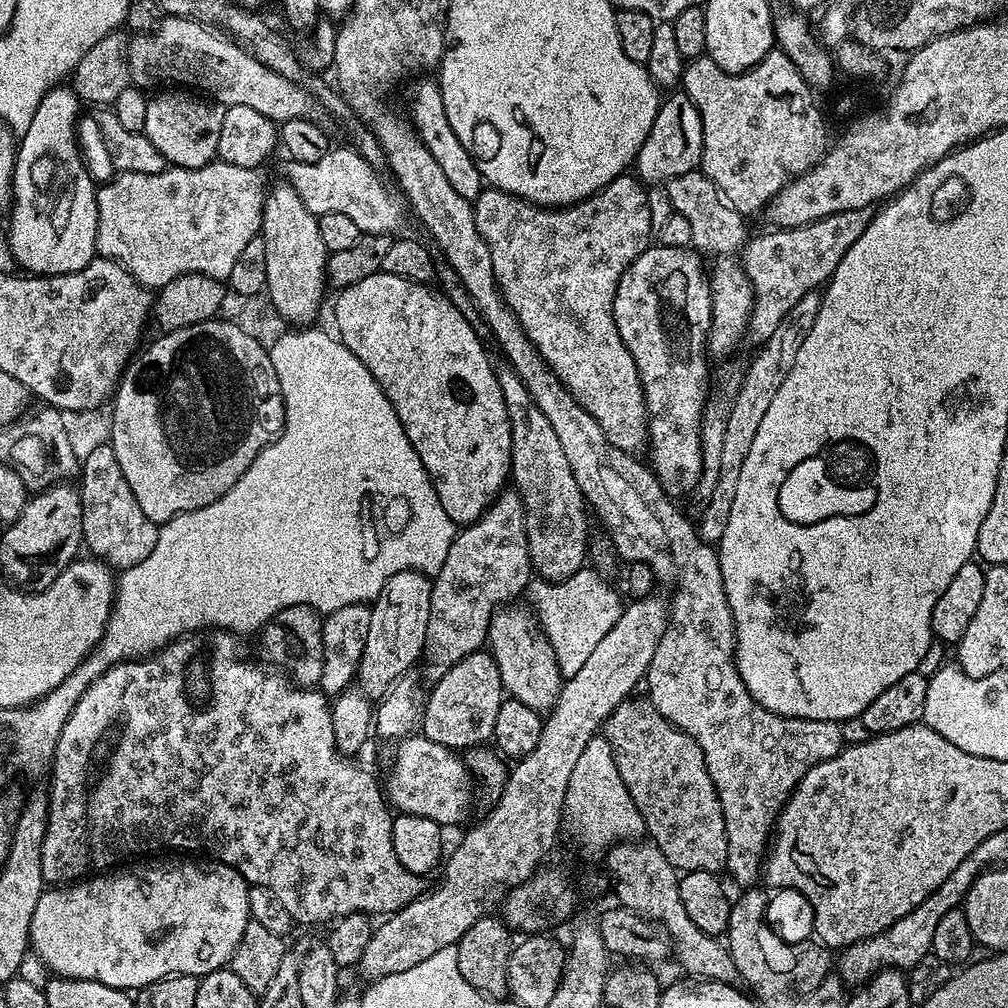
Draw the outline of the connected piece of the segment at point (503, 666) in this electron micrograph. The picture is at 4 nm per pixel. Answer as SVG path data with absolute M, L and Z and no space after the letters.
M512 606L497 609L491 618L488 650L498 666L505 693L538 713L547 713L555 707L563 688L564 677L558 666L556 651L531 611L508 607Z

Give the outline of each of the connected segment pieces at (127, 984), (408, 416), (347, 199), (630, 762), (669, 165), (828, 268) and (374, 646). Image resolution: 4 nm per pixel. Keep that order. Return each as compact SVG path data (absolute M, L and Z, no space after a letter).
M160 858L133 868L120 866L67 886L52 886L40 895L28 938L31 951L40 957L49 973L102 982L121 990L139 990L171 976L199 978L231 961L250 919L248 881L229 864L199 864L196 858L156 859Z
M375 272L370 274L370 278L362 278L349 288L339 289L336 295L336 328L338 338L349 350L370 370L370 374L378 382L390 400L402 426L406 430L406 438L410 438L410 446L422 458L422 466L428 472L428 477L432 480L434 490L438 494L438 502L442 502L442 510L452 519L453 524L457 526L467 526L473 524L475 520L480 519L488 505L492 503L494 497L505 487L504 479L507 481L510 476L509 468L511 466L511 430L510 422L507 418L506 404L503 402L502 389L498 384L496 369L493 362L488 361L488 352L485 341L482 341L471 329L470 323L466 318L462 318L458 310L454 308L443 291L428 288L427 283L419 280L407 280L401 276L395 276L389 272Z
M333 147L318 162L289 163L287 183L306 202L306 210L316 217L322 214L346 214L362 234L383 237L383 232L392 232L404 224L406 201L399 191L388 192L380 181L378 173L364 156L359 156L352 148Z
M641 696L631 697L627 700L619 701L612 711L609 713L608 719L602 725L602 734L607 739L615 755L615 765L618 766L618 772L622 775L623 784L627 788L627 792L631 796L631 800L635 804L635 808L642 814L645 831L649 839L657 848L666 856L666 860L677 870L685 872L694 869L702 869L707 872L719 873L727 867L728 855L726 854L725 836L725 816L722 814L721 800L717 796L716 787L713 784L713 779L710 778L709 771L706 770L705 755L702 754L702 748L689 735L686 735L680 728L674 727L666 717L661 714L652 701L647 697Z
M677 94L663 101L654 118L654 126L642 142L634 161L634 172L645 185L660 186L678 174L697 171L704 159L702 118L694 102L686 95Z
M871 207L846 210L797 228L781 228L764 232L761 236L753 235L742 249L744 273L756 295L747 335L753 336L757 342L768 340L770 334L778 330L778 322L786 318L790 309L798 306L798 298L827 285L846 250L850 250L850 246L862 238L862 230L870 226L873 215Z
M399 572L382 586L370 607L370 630L366 630L366 646L356 671L358 688L372 702L379 701L399 676L405 675L416 659L423 657L428 642L430 594L432 580L423 572Z

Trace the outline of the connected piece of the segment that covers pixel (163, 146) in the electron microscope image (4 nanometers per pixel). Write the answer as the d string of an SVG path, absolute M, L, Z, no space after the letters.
M164 90L152 96L146 108L144 135L159 150L167 163L181 168L201 168L213 163L218 154L218 137L222 130L226 106L213 100L192 98L182 90Z

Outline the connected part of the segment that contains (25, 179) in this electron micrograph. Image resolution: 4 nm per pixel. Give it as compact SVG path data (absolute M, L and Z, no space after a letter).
M53 86L38 104L30 127L18 140L16 165L12 171L12 199L7 213L7 246L15 263L25 273L37 276L58 276L61 272L82 270L97 255L96 189L88 177L88 168L76 149L76 111L82 108L71 87Z

